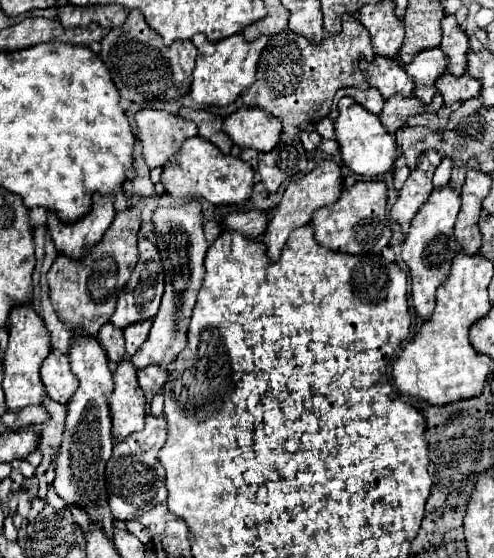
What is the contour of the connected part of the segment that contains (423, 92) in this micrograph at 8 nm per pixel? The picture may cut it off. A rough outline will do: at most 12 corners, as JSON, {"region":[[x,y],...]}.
{"region":[[440,47],[420,51],[404,69],[414,95],[430,103],[434,83],[446,71]]}

